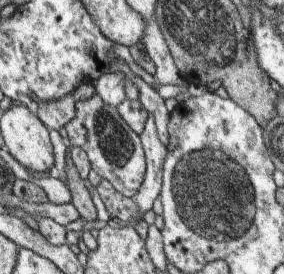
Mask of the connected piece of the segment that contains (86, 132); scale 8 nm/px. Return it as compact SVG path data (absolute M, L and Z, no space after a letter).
M96 93L88 99L77 101L74 117L65 129L72 146L81 147L87 153L91 169L110 181L112 187L127 198L132 199L136 195L146 177L146 151L140 135L124 121L116 106L104 103Z

